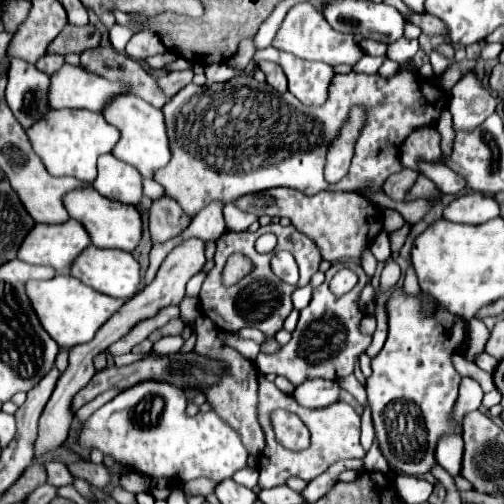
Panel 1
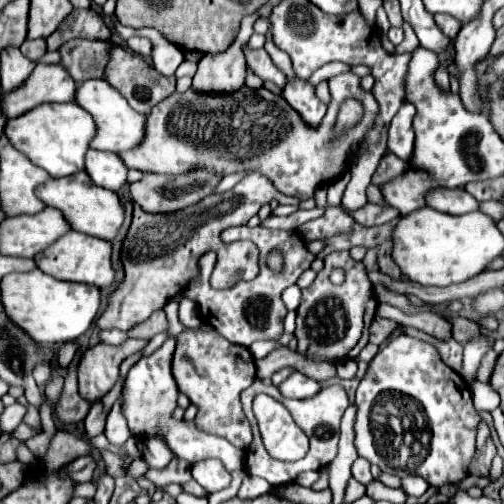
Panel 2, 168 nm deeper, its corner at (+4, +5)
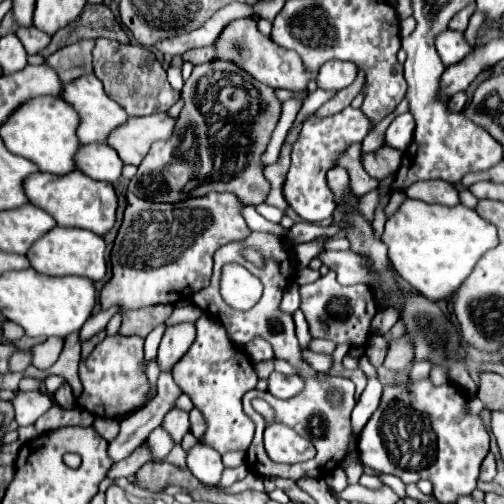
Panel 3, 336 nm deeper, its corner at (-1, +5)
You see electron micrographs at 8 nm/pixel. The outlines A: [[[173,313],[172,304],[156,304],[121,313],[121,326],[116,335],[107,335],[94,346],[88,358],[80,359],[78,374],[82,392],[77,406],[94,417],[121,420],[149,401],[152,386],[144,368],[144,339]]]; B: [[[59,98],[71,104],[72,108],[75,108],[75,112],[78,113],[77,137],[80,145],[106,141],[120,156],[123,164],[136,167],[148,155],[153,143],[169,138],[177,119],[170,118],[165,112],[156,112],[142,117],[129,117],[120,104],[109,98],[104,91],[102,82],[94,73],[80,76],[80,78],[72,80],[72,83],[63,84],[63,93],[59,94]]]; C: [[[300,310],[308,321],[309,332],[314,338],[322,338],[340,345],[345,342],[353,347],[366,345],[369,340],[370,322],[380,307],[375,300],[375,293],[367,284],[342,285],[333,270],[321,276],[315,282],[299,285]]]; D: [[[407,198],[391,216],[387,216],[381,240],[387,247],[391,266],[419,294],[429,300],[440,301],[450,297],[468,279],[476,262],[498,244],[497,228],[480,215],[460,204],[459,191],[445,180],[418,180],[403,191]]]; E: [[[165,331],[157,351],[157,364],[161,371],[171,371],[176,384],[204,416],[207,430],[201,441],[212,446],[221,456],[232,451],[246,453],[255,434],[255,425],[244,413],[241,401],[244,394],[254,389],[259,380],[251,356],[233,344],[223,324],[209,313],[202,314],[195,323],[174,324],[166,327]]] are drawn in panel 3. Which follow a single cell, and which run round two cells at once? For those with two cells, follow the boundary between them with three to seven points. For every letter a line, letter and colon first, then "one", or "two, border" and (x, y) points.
A: two, border (119, 332), (124, 336), (138, 335), (143, 339)
B: two, border (128, 116), (117, 127), (105, 140)
C: one
D: two, border (407, 197), (417, 198), (428, 203), (450, 206), (456, 203), (459, 204)
E: two, border (195, 323), (193, 341), (171, 370)

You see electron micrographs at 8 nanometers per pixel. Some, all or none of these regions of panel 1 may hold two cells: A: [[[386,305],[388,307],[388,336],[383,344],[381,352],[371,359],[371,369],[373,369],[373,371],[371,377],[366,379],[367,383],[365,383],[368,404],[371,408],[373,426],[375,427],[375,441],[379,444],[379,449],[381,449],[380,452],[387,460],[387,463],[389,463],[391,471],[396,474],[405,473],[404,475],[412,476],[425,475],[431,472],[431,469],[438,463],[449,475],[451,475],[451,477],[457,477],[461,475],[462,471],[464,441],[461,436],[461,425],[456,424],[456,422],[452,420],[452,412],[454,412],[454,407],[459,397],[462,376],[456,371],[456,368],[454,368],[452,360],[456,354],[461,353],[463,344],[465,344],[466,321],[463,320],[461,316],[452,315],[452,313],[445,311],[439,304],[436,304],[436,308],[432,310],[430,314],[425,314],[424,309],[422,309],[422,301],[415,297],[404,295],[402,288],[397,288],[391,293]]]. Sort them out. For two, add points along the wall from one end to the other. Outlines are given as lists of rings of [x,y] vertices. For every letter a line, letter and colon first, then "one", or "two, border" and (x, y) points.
A: two, border (460, 434), (446, 435), (436, 444), (435, 458), (437, 462)

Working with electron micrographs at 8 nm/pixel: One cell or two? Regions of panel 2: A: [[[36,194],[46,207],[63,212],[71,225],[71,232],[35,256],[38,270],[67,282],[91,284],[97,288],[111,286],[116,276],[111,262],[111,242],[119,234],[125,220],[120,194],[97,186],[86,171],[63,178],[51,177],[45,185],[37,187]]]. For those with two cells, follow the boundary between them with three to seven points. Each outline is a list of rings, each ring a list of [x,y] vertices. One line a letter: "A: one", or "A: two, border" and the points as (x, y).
A: two, border (71, 229), (106, 239), (110, 243)

